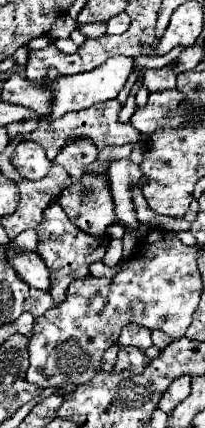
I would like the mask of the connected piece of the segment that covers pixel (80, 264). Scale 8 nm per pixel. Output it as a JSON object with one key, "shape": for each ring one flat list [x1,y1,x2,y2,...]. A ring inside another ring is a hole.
{"shape":[[53,203,45,211,45,219,37,227,37,231,39,231,37,253,45,261,49,273,51,273,51,289,49,289,49,293,51,293,55,305,61,305,65,301,65,297,67,297,67,285,77,277,87,277,89,275,89,265,93,261,103,259,103,255,107,251,109,237,91,237,91,235,85,235,83,231,79,231,69,221,69,217,65,215,65,211,61,209,59,203]]}

